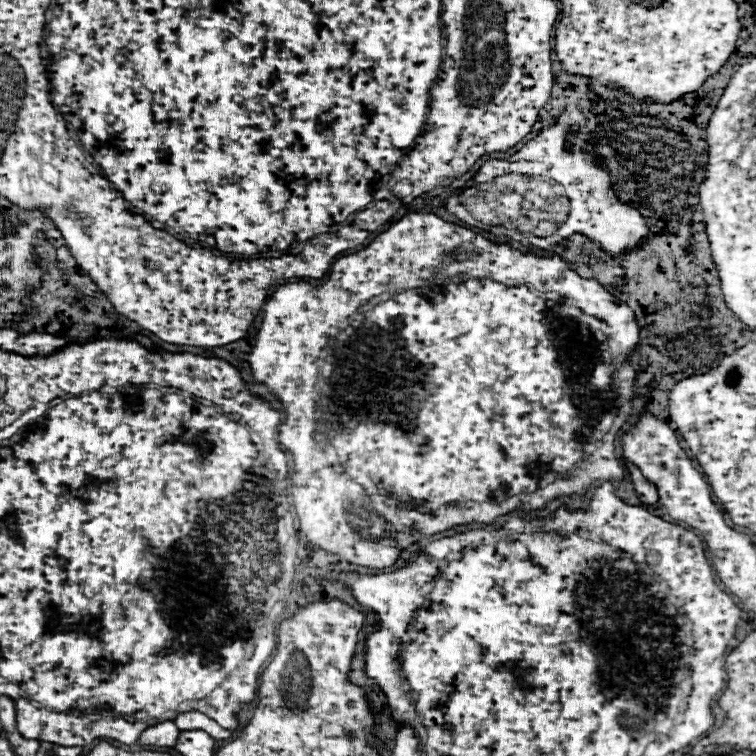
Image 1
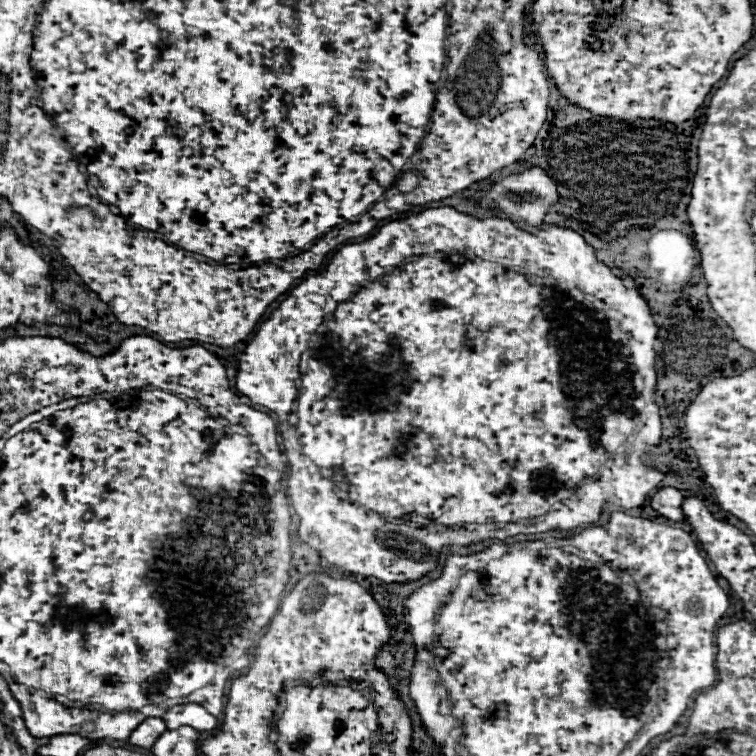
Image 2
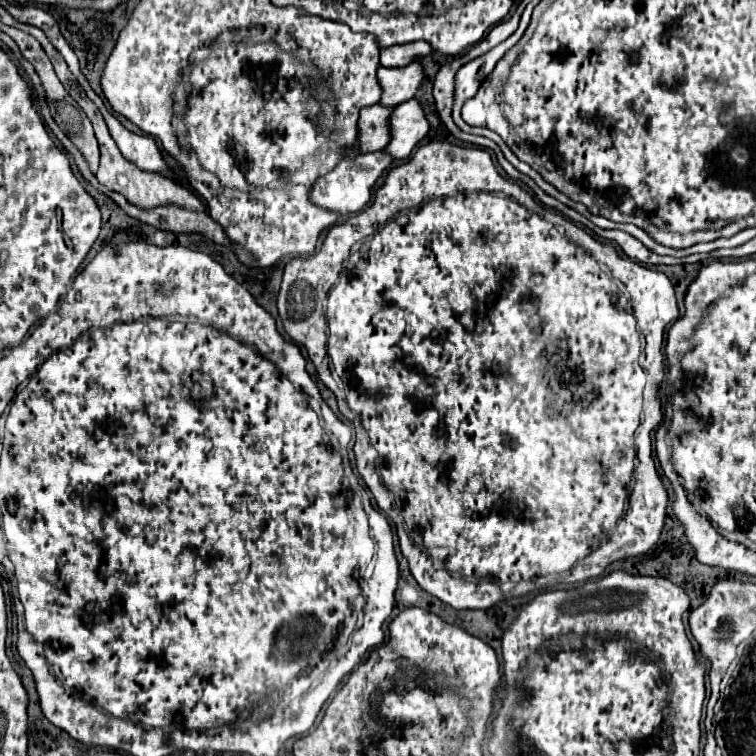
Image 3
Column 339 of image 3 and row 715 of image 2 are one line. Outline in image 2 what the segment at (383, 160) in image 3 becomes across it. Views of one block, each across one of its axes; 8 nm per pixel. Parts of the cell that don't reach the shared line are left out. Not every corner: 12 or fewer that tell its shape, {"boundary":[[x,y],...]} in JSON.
{"boundary":[[178,704],[162,718],[168,730],[214,732],[218,718],[198,704]]}

